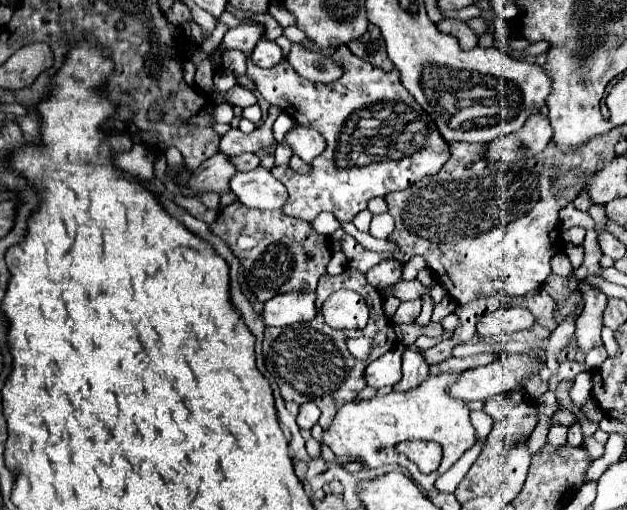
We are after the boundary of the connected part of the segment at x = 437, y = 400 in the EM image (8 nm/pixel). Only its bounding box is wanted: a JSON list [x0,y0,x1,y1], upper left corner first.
[322,374,476,494]

